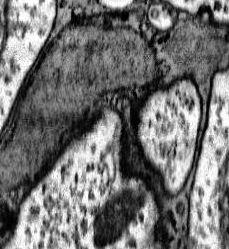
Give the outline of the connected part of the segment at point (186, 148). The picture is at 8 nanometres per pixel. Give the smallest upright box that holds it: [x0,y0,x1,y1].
[138,79,200,195]

